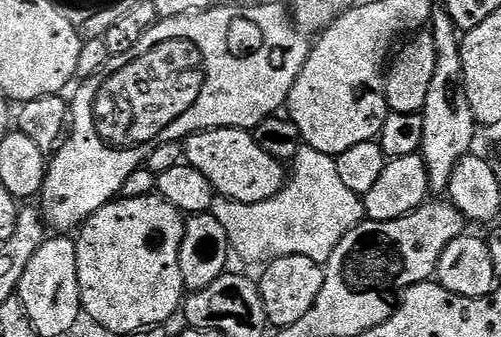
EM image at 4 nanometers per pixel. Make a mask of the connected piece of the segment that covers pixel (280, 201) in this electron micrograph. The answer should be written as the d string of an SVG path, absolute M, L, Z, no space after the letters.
M302 145L291 163L291 173L283 189L275 197L255 204L243 204L221 195L214 195L210 214L227 231L232 253L249 264L263 266L283 256L299 255L319 263L328 262L339 241L365 218L365 203L346 188L339 177L336 159L318 149Z

